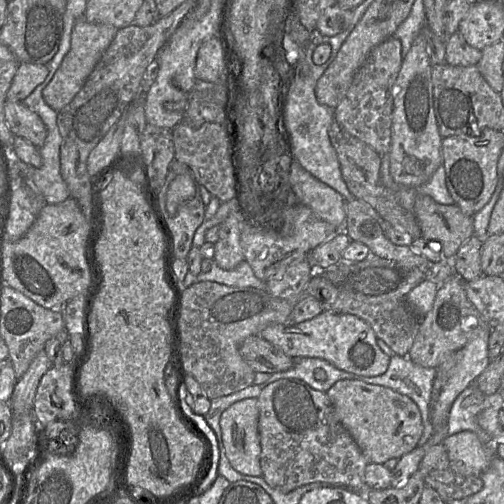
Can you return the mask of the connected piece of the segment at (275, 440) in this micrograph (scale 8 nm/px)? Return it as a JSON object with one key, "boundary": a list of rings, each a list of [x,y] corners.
{"boundary":[[[282,378],[267,385],[257,398],[259,408],[262,477],[274,489],[289,493],[303,485],[322,482],[358,493],[367,491],[365,469],[370,463],[339,421],[326,393],[295,378]]]}

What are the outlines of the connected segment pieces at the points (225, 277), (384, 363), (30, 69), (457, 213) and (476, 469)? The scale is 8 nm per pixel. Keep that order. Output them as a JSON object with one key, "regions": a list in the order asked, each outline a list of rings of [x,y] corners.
{"regions":[[[[214,261],[210,271],[199,273],[199,275],[195,277],[195,283],[202,281],[212,281],[232,287],[252,287],[257,289],[266,289],[267,283],[255,276],[246,261],[241,262],[232,270],[224,270]]],[[[323,311],[301,323],[269,325],[259,335],[292,358],[321,358],[340,370],[360,376],[379,376],[389,367],[390,357],[378,346],[378,338],[371,326],[351,314]]],[[[19,63],[17,72],[6,94],[8,101],[23,101],[46,79],[47,65]]],[[[417,193],[413,213],[421,229],[422,237],[427,240],[436,240],[440,242],[442,254],[446,259],[453,260],[464,242],[474,235],[473,217],[464,214],[455,204],[439,204],[430,196]]],[[[472,431],[448,435],[442,442],[445,446],[451,469],[461,476],[479,476],[490,465],[496,449],[484,444]]]]}

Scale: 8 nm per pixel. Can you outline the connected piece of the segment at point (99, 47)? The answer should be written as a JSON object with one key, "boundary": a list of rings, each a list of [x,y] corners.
{"boundary":[[[79,18],[72,30],[71,46],[50,83],[43,90],[45,102],[59,112],[67,106],[82,89],[89,75],[113,41],[118,29],[112,25],[91,23]]]}

